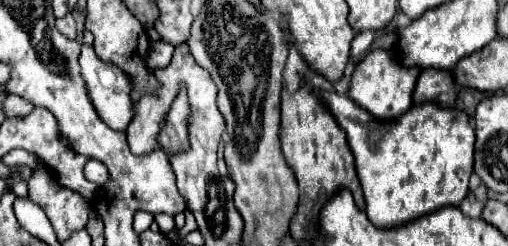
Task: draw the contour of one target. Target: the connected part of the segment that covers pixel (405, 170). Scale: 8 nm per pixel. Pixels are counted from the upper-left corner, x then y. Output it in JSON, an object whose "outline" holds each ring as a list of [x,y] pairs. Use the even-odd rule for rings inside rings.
{"outline":[[[322,91],[320,101],[346,131],[366,199],[366,215],[376,227],[400,227],[442,207],[462,203],[474,165],[474,129],[466,113],[424,103],[424,107],[410,107],[396,121],[388,121],[386,129],[368,129],[374,119],[346,95]]]}

